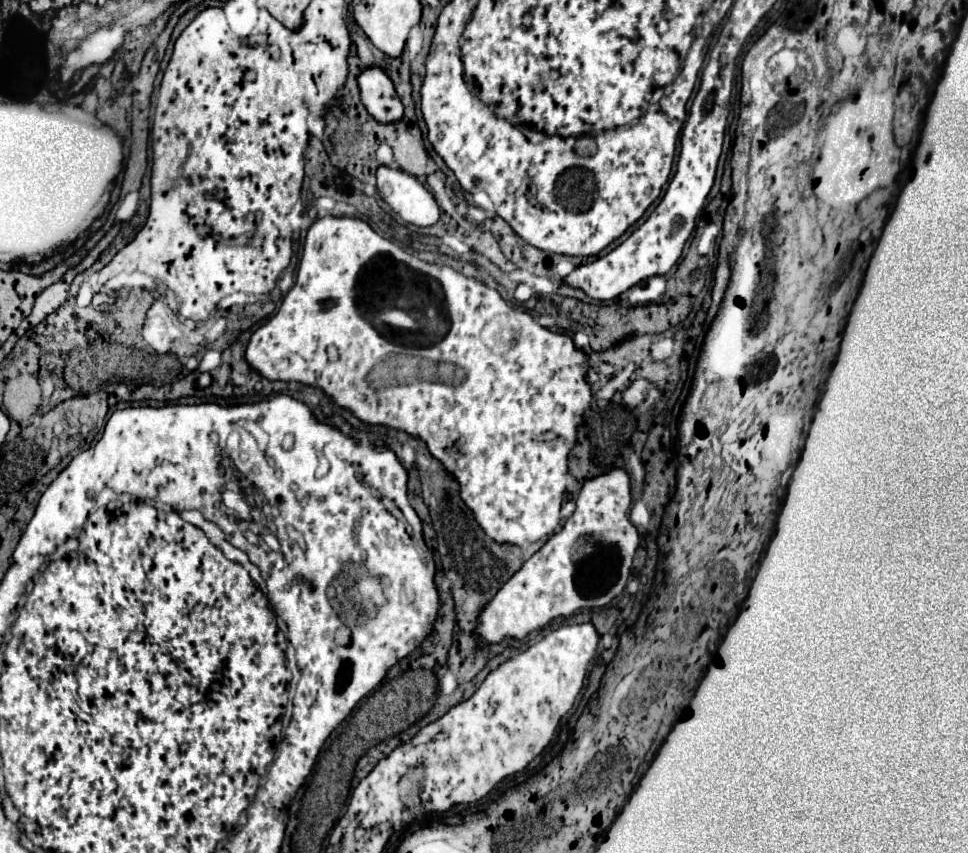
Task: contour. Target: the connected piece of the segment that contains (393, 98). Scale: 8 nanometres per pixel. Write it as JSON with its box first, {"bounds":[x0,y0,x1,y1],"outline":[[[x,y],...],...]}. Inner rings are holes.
{"bounds":[358,68,404,124],"outline":[[[368,68],[358,78],[360,100],[368,114],[382,124],[396,124],[404,118],[404,106],[382,68]]]}

